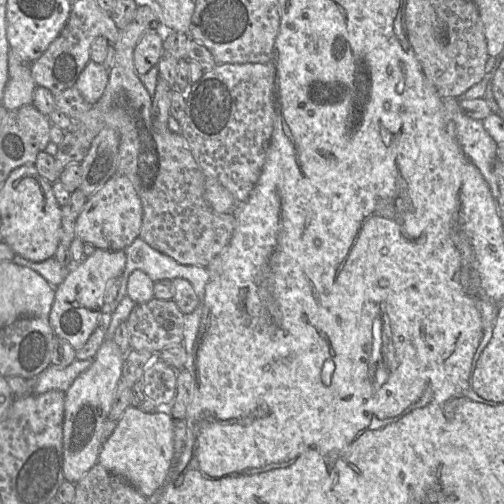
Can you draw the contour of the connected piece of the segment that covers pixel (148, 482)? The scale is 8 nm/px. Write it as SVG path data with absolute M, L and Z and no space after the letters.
M129 406L117 421L109 439L101 446L98 463L111 473L122 477L144 496L151 496L166 479L174 453L174 422L170 413L145 413Z

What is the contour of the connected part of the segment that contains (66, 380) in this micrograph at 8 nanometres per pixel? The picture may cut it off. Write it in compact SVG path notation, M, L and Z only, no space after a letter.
M76 359L67 367L50 365L38 376L38 381L32 389L32 394L40 395L50 390L66 392L74 380L91 366L92 362L93 359Z

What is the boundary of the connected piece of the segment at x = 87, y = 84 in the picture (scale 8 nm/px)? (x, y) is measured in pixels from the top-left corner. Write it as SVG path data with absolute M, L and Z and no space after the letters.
M90 61L78 77L74 87L89 105L96 104L103 96L109 81L109 71Z

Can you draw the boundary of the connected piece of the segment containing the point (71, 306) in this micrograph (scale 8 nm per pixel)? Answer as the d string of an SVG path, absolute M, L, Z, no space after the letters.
M96 249L90 256L84 257L69 269L63 282L55 288L54 302L47 317L55 336L67 340L75 350L85 345L103 313L107 282L112 278L121 277L126 261L125 251Z

